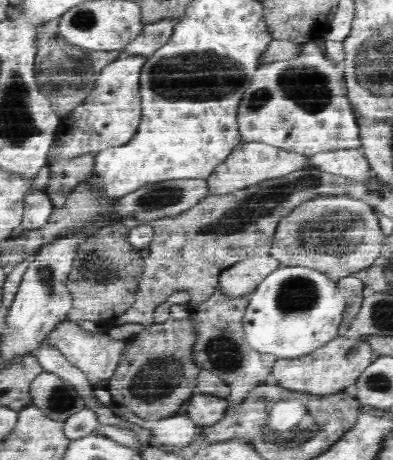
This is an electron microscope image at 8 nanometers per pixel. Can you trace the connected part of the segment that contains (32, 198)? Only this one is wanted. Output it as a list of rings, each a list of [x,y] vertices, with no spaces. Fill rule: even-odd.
[[[29,186],[23,195],[24,218],[20,228],[41,226],[54,210],[49,195],[38,186]]]

